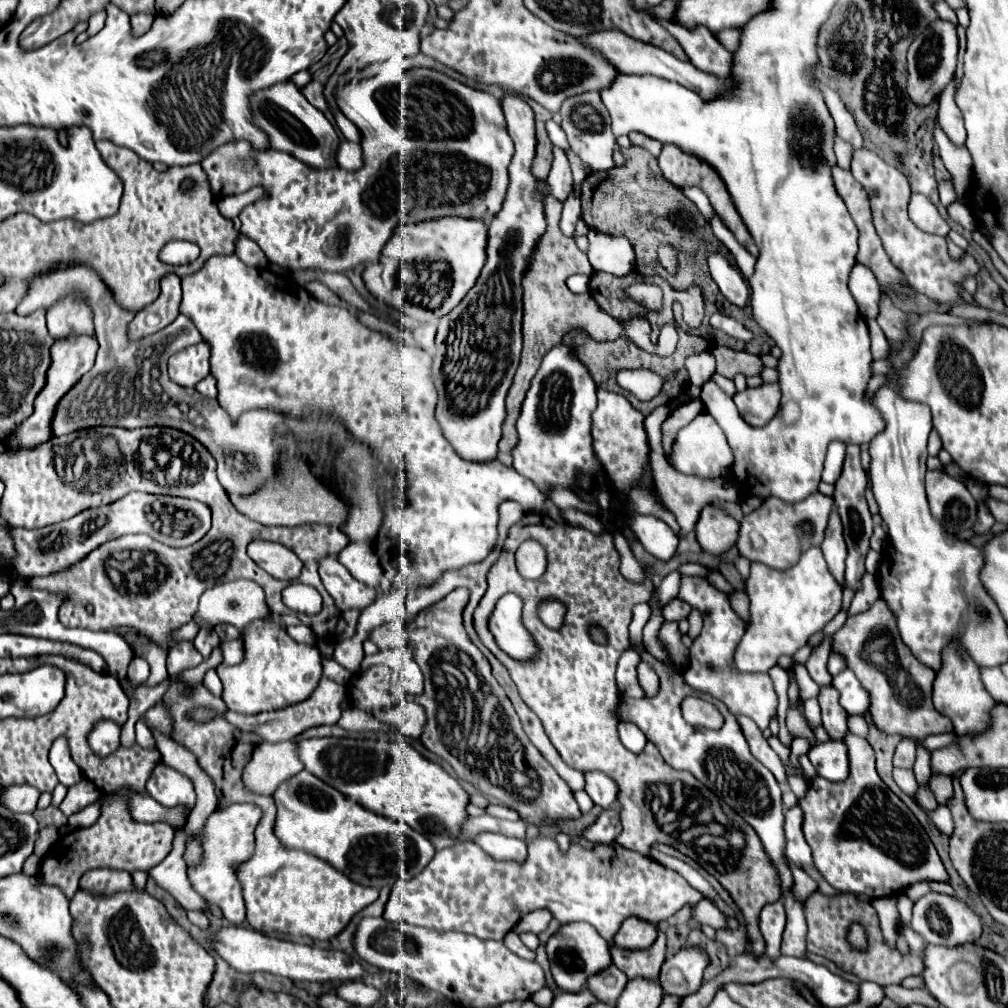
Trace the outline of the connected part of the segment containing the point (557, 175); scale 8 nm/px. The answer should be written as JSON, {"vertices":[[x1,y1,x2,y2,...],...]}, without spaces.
{"vertices":[[554,149,554,163,552,163,552,171,550,171,550,177,546,183,548,183,548,193,554,199,558,199,560,203,564,203,566,197,574,189,568,157,560,149]]}

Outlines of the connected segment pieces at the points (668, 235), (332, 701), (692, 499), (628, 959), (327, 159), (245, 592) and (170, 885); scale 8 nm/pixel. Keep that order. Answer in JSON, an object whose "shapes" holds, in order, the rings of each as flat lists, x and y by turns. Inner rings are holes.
{"shapes":[[[628,147,628,149,622,149,624,157,626,157,626,163,622,167,614,167,606,173,592,173,592,177,588,177,582,185,582,219,586,221,588,227,596,229,596,231,602,231,602,233,608,233,608,235,624,235,632,241,634,245,634,251,636,253,642,253,638,255,638,265,648,265,650,259,644,255,644,253,654,253,656,255,656,249,660,245,672,245,678,249,680,257,680,269,676,275,668,275,660,265,658,261,654,261,654,271,660,273,662,277,666,277,672,285,672,289,678,289,678,291,684,291,688,289,692,283,698,283,702,285,702,293,704,293,704,301,706,301,706,317,702,321,702,325,698,329,690,329,688,325,684,325,682,321,682,307,678,303,674,303,674,317,676,317,676,323,684,329,684,331,692,331,694,335,700,335,712,343,726,343,728,347,732,349,742,349,742,351,748,351,748,353,756,353,760,355,762,351,764,353,770,353,770,349,774,347,774,341,756,325,756,321,746,315,746,309,740,309,732,303,728,303,716,283,712,281,710,273,708,273,708,265,706,265,706,259,710,253,716,253,720,251,720,243,718,239,708,231,708,221,702,217,702,213,698,211,698,207,684,197,684,193,674,187,672,183,664,183,666,179,662,177,660,169,658,169,658,161,656,157,652,157,646,149,642,147],[712,313,726,313,730,317,736,317,738,321,742,323,748,323,748,327,754,331,754,339,750,343,740,343,736,339,730,339,728,335,720,333,720,331,714,331,708,323,710,315]],[[328,677,320,679,320,685,316,687,316,691,302,703,278,709,278,711,268,711,268,713,258,713,258,715,240,715,240,713,230,713,226,711,224,717,236,725,242,731,254,731,260,733,260,737,264,737,264,741,268,743,280,743,280,741,290,741,296,735,300,735,302,731,310,729,310,727,318,727,318,725,334,725,340,719,340,703,346,697,346,687,334,683]],[[664,405,664,407,656,407,656,411,652,411,646,419,644,419,644,429,646,429,646,435,648,435,648,447,650,447,650,467,654,471,654,485,656,485,656,493,660,495,664,507,668,511,674,513,676,521,680,523,682,527,682,533,680,533,680,539,694,529,698,517,700,517,700,511,714,503,714,501,730,501,730,503,742,503,746,497,744,493,740,493,736,487,732,487,728,481,720,481,720,479,700,479,700,477,692,477,692,475,680,475,676,469,670,467,670,463,662,457,662,433,660,433,660,427,664,423,664,419,668,417,670,413,670,407]],[[660,933,654,945,648,949,622,949,616,945,610,945,612,961,614,965,626,973,628,979,634,977,646,977,646,979,658,979,660,967,664,963,666,953,666,935]],[[292,81,272,85,264,91,256,91,250,97,252,113,256,119,256,125,264,127,272,141,272,149,284,151,302,163,308,163,310,167,336,167,336,151,340,145,340,137,332,123,316,109,312,107,304,95,294,87]],[[248,579,214,585,202,593,200,603,206,603,210,609,214,609,214,627,228,623,236,629,242,629,246,623,270,613,264,601,264,591]],[[176,833,174,849,170,851,170,855,160,865,148,869,146,873,156,881,158,887,166,889,184,909,204,911,206,909,204,899,188,883,188,873,182,853,184,853,184,833]]]}

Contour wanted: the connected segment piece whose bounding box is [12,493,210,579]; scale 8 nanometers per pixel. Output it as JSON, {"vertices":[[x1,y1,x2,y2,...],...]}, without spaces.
{"vertices":[[128,493,112,505,86,509,62,523,48,525,42,529,18,529,12,533,16,543,16,567,14,571,22,577,46,577,52,573,66,571,90,551,110,539,118,539,130,533,144,533,168,547,188,547,200,541,210,529,208,505,184,497,164,497,148,493]]}

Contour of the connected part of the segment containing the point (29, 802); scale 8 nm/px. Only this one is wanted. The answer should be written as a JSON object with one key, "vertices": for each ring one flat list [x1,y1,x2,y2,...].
{"vertices":[[28,785,6,787,2,793,2,803,14,813,34,813,38,799,40,799,40,791]]}

